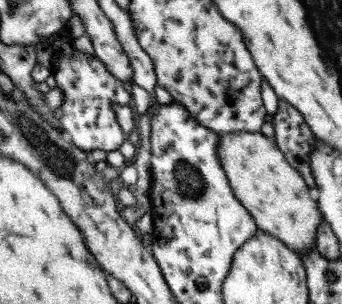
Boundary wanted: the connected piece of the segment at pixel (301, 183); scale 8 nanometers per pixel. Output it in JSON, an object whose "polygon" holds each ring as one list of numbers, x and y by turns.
{"polygon":[[235,131,218,134,220,167,235,198,252,216,258,230,278,238,297,254,315,247,316,227,322,219,317,203,308,196,309,187,296,168,290,167,275,143,260,132]]}

